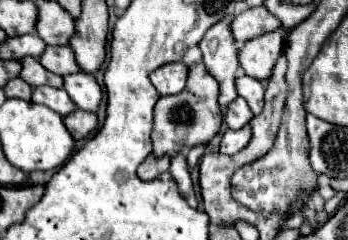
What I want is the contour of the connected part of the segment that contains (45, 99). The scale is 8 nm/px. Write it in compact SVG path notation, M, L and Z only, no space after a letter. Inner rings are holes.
M39 86L39 88L33 88L33 96L31 96L31 102L37 102L37 104L45 104L49 106L51 110L55 110L59 116L67 116L69 112L73 112L77 106L69 100L67 92L63 88L55 90L51 86Z

